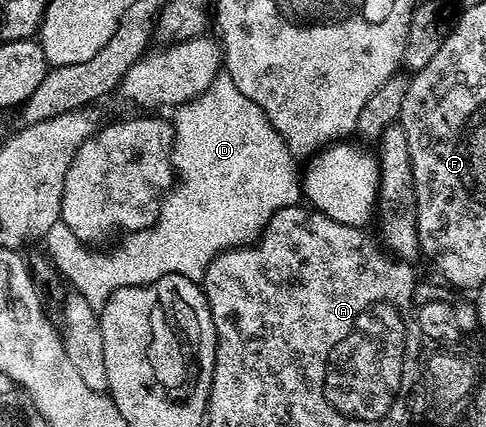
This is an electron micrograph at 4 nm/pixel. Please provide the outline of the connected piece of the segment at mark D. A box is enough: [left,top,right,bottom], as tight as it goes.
[43,70,301,310]

